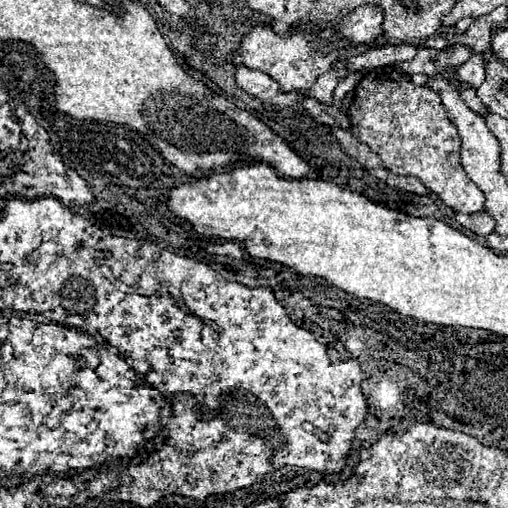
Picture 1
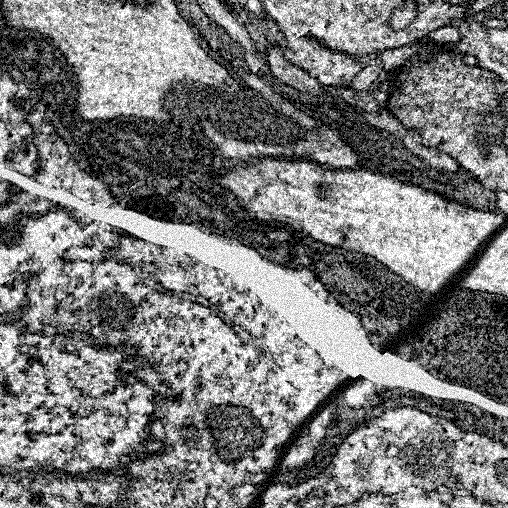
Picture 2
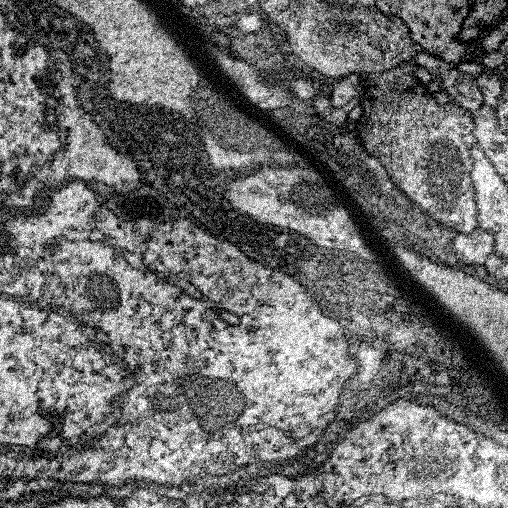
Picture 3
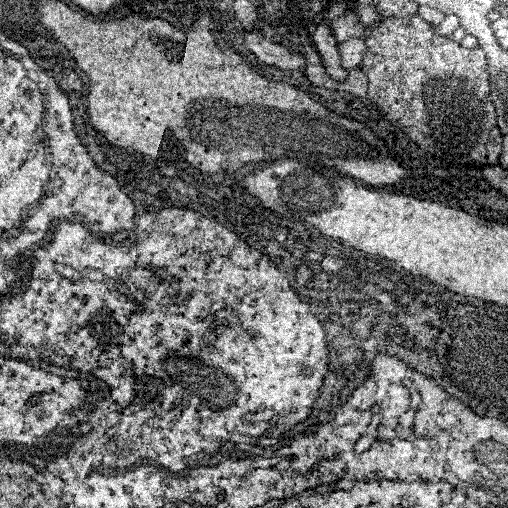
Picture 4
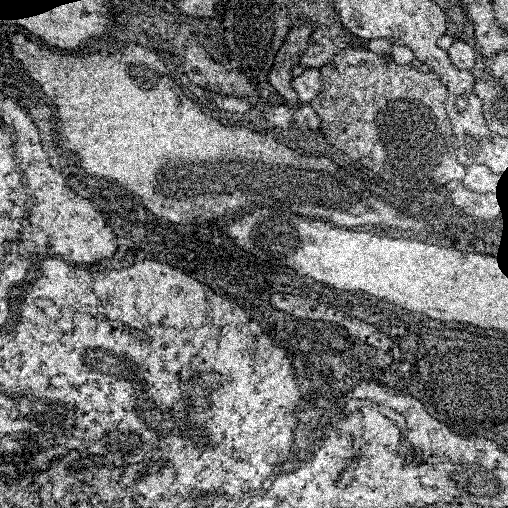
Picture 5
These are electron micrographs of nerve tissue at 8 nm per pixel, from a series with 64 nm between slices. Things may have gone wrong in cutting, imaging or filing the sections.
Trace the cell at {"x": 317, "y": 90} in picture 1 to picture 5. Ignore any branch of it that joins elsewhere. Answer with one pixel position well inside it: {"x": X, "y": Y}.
{"x": 309, "y": 86}

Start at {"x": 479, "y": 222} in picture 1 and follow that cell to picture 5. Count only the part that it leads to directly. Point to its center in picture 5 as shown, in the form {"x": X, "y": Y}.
{"x": 486, "y": 207}

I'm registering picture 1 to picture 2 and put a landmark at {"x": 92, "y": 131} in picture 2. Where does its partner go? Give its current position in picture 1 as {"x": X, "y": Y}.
{"x": 79, "y": 131}

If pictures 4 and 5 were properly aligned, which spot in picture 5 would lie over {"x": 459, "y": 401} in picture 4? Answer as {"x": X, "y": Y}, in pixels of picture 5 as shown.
{"x": 443, "y": 430}

